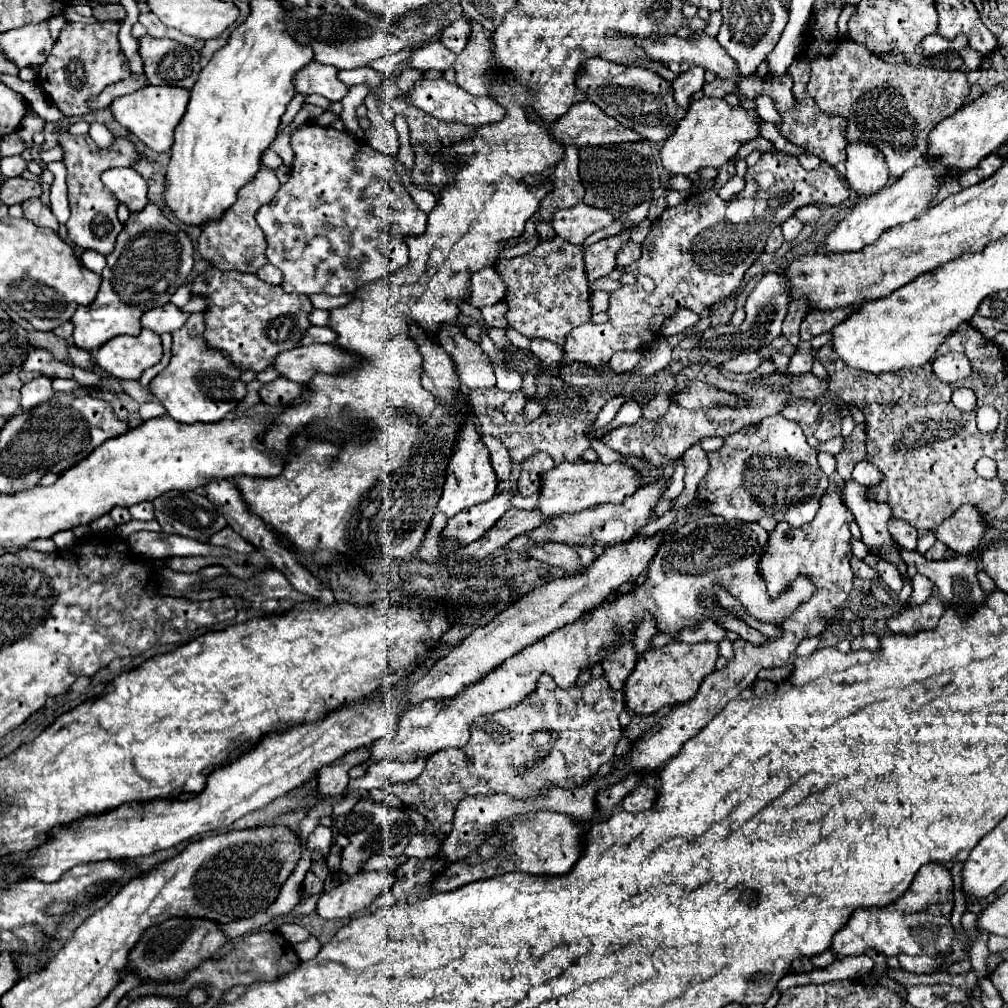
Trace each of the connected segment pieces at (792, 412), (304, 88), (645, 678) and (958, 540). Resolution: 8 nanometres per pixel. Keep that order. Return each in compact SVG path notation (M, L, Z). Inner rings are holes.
M790 399L788 407L784 407L782 415L790 421L796 421L796 423L806 423L806 425L812 425L820 419L820 407L812 401L804 401L804 399Z
M312 61L312 63L308 63L308 67L298 71L296 91L306 93L306 95L318 93L318 95L326 97L328 101L342 101L346 97L346 93L350 91L350 87L338 79L336 67L328 67L328 65Z
M696 643L682 647L662 647L654 651L644 651L632 675L626 679L624 701L626 707L634 713L654 713L664 705L682 705L688 703L696 693L706 675L714 671L714 663L718 659L718 643Z
M966 503L958 507L938 529L936 539L948 545L954 553L970 555L980 545L984 533L988 531L984 525L984 515L974 505Z

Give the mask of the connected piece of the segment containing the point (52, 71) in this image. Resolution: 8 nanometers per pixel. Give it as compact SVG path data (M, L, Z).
M118 21L108 23L66 23L60 29L58 41L54 43L52 53L46 63L40 65L38 85L52 101L56 109L60 109L66 117L92 113L90 101L96 99L108 85L126 79L130 75L130 65L118 43Z

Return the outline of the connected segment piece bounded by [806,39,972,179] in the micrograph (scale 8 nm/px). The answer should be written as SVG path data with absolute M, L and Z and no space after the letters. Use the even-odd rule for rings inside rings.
M852 39L840 41L832 55L816 55L808 65L808 95L824 113L848 121L846 139L850 143L866 141L878 147L886 157L890 175L896 179L924 159L930 131L964 105L972 87L962 69L886 63L866 45Z

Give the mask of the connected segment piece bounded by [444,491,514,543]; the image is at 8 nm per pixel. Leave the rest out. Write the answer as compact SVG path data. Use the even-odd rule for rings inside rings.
M502 491L496 493L492 499L470 507L468 511L460 511L458 515L448 519L444 527L444 535L464 543L472 543L480 539L486 531L494 527L494 523L504 515L504 511L508 511L512 497L514 491Z

